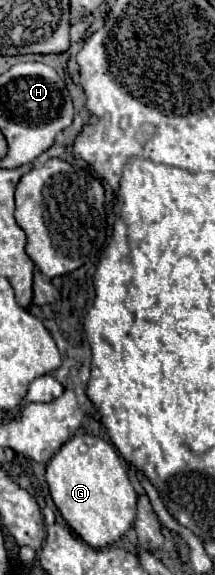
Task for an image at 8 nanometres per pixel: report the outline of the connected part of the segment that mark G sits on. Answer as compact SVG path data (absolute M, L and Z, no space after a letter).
M78 434L70 438L48 462L46 482L62 518L94 548L104 548L122 538L136 518L138 494L128 480L116 448L98 436Z

